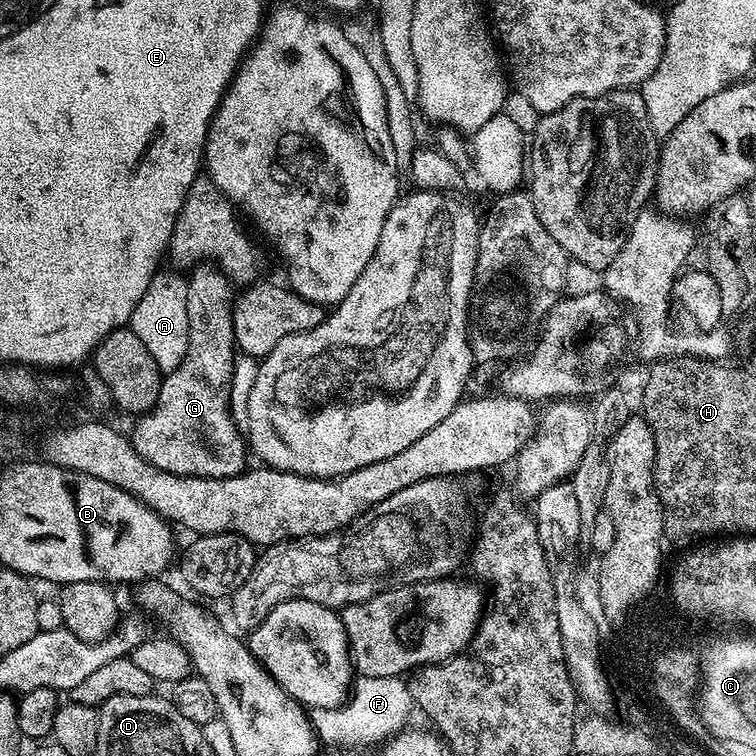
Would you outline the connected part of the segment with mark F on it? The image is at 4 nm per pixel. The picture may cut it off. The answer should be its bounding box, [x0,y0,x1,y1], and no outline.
[310,677,414,744]

